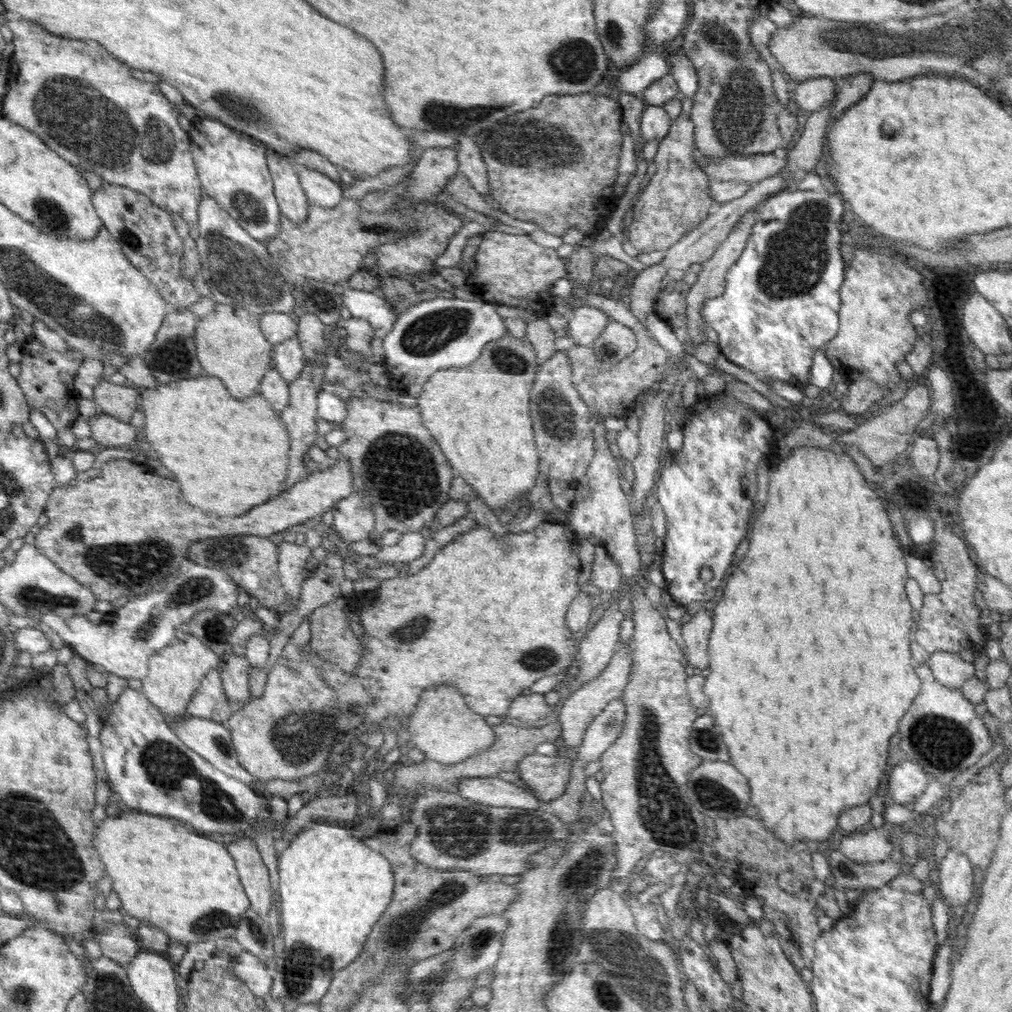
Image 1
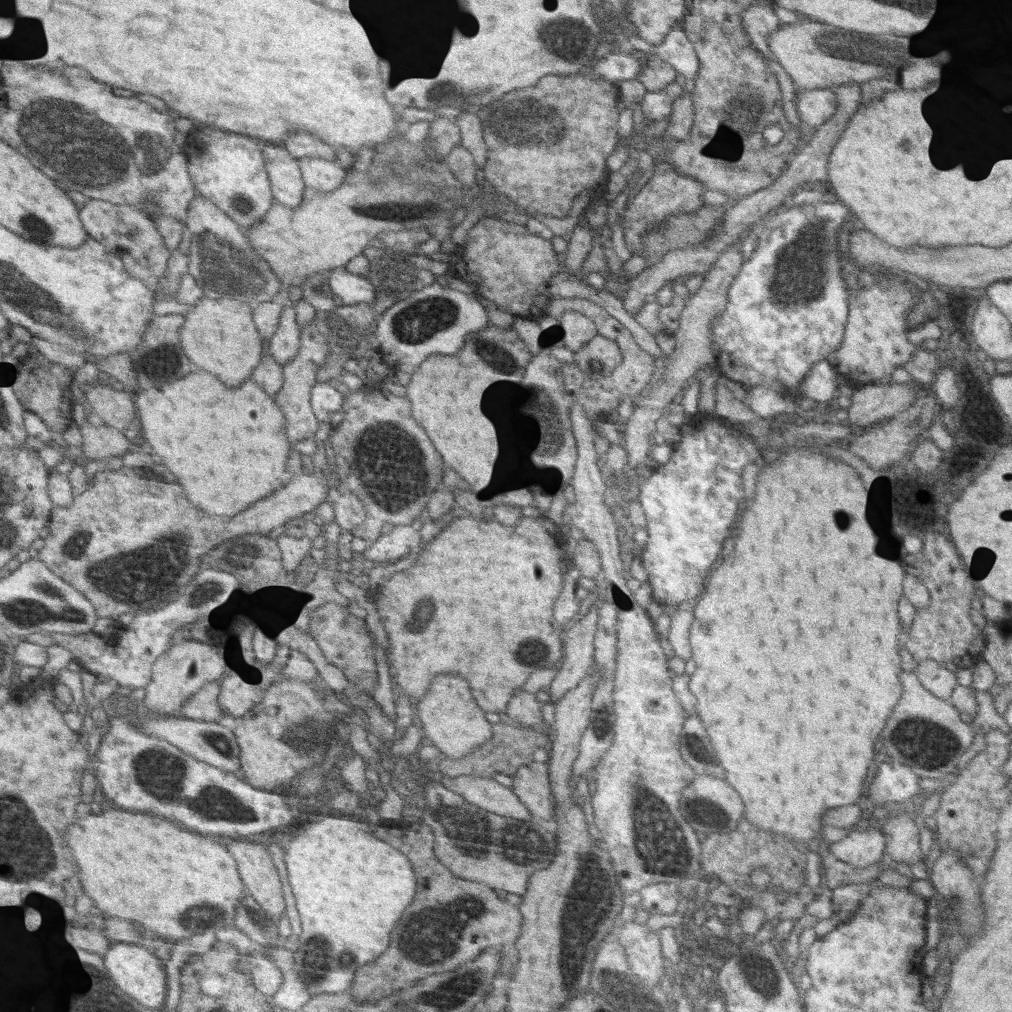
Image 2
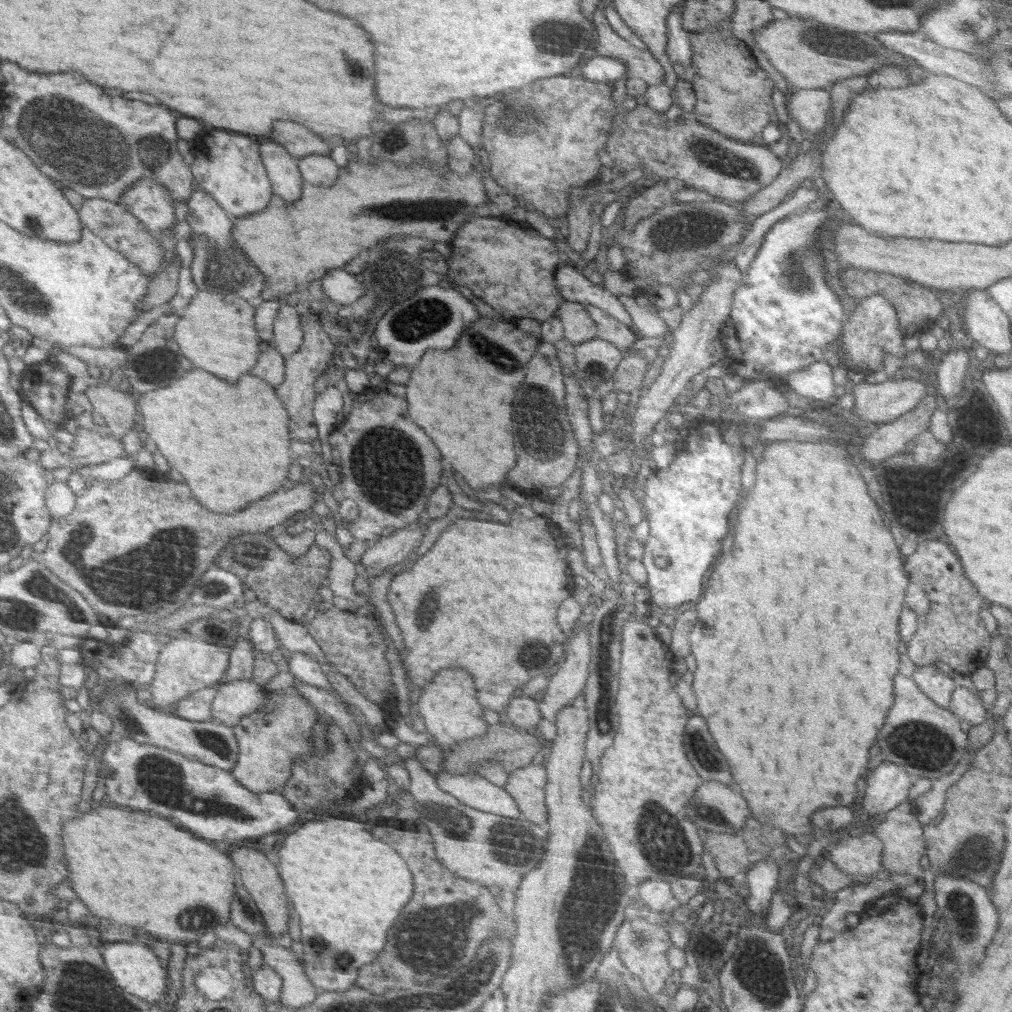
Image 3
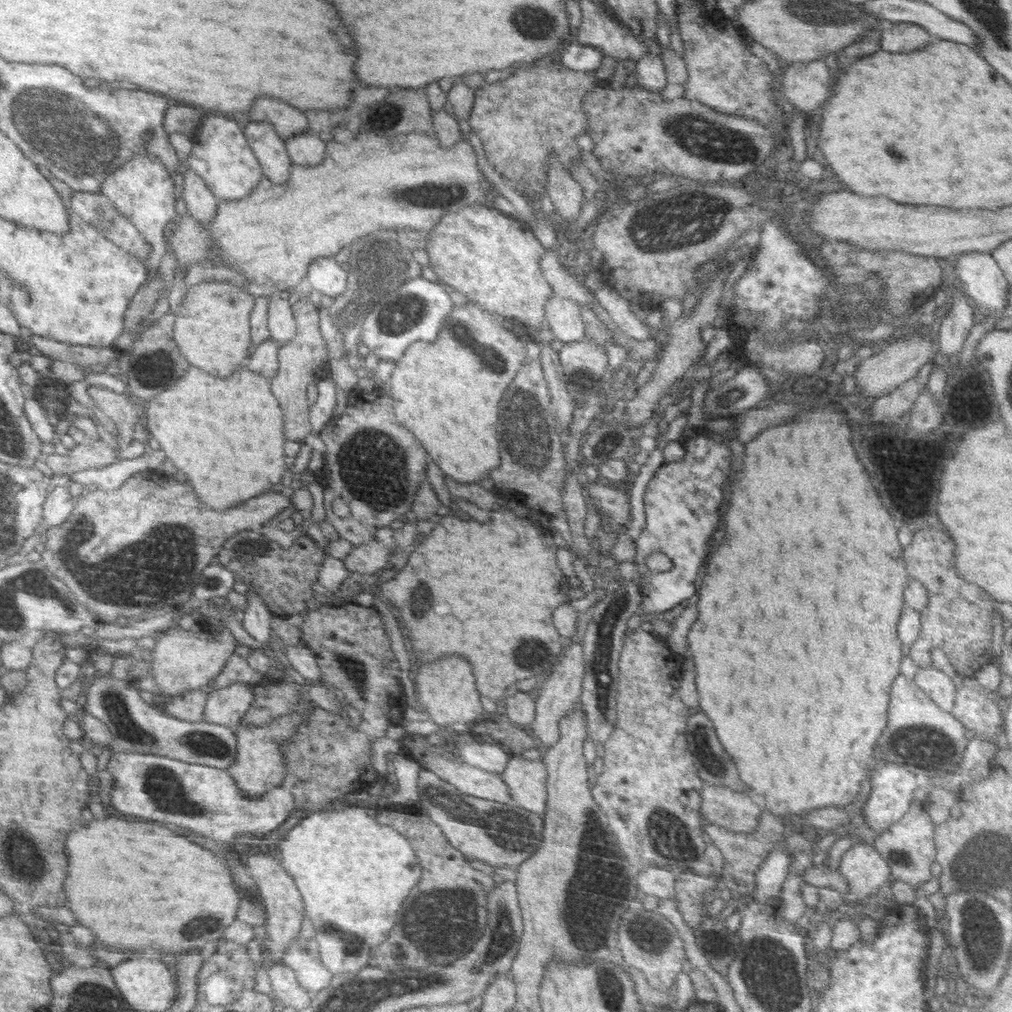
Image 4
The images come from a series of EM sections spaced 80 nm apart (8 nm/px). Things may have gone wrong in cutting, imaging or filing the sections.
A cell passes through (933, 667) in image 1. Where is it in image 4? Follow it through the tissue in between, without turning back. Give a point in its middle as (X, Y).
(940, 689)

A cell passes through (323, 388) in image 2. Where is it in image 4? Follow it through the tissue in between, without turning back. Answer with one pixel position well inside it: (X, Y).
(320, 413)

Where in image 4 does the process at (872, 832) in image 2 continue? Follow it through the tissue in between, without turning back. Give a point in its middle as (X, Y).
(866, 871)

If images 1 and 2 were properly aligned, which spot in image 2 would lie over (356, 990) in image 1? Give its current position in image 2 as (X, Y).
(382, 985)

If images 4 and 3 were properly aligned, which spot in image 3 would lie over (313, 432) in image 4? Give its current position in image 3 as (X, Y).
(322, 434)

